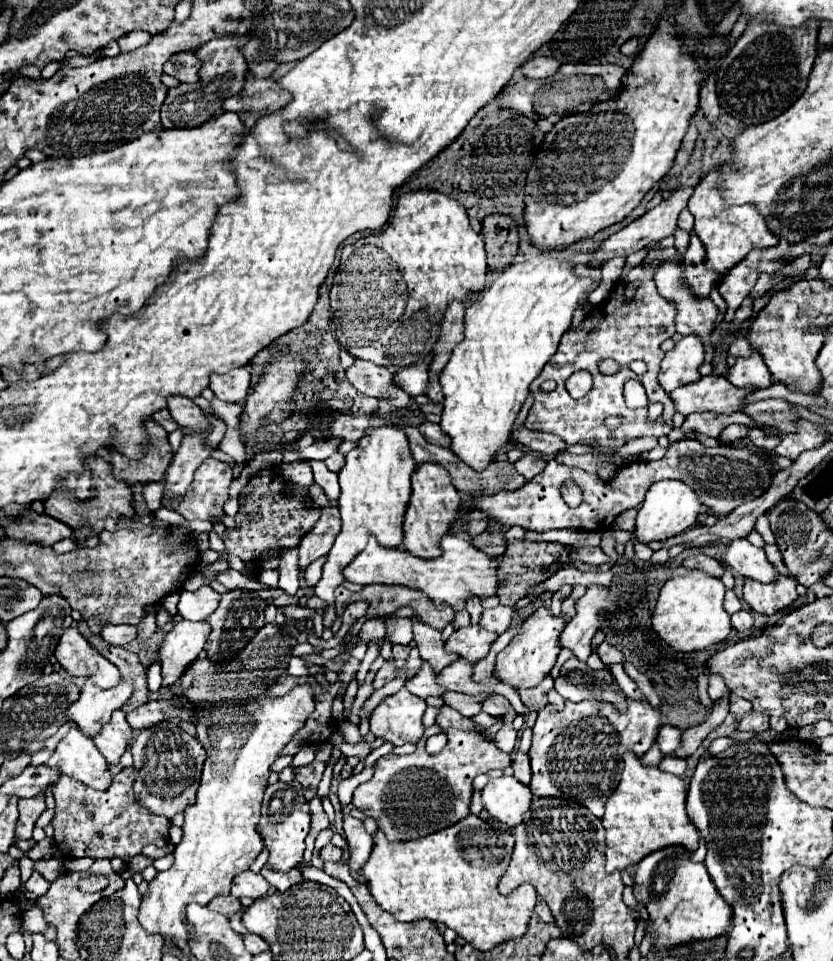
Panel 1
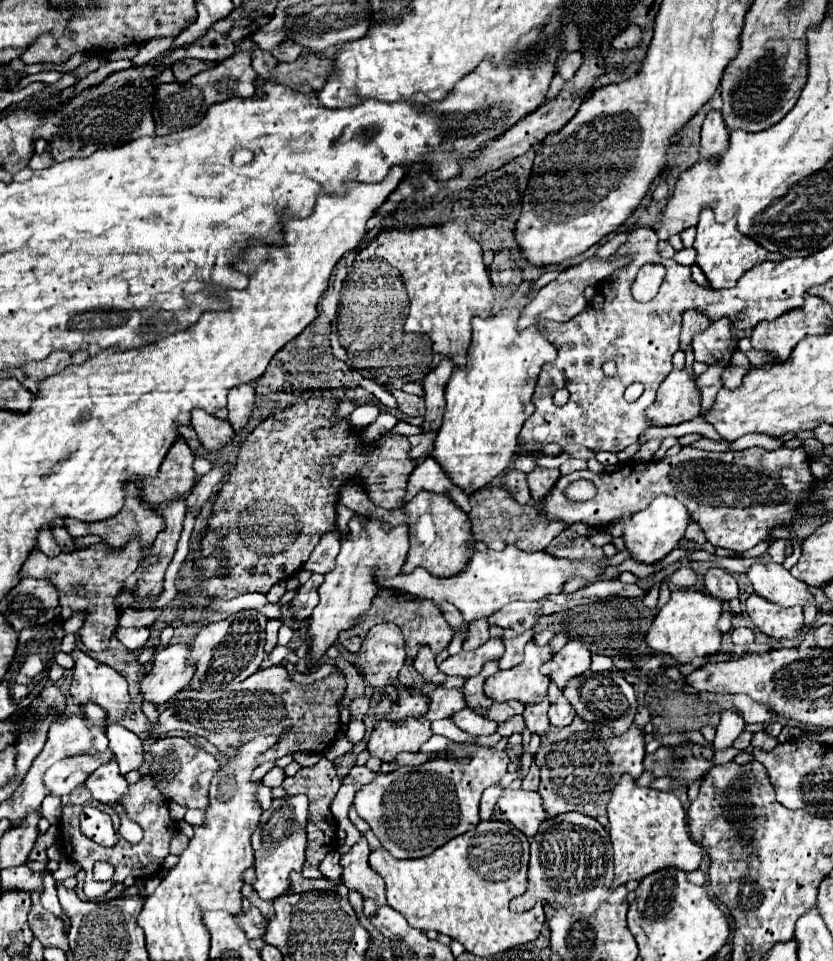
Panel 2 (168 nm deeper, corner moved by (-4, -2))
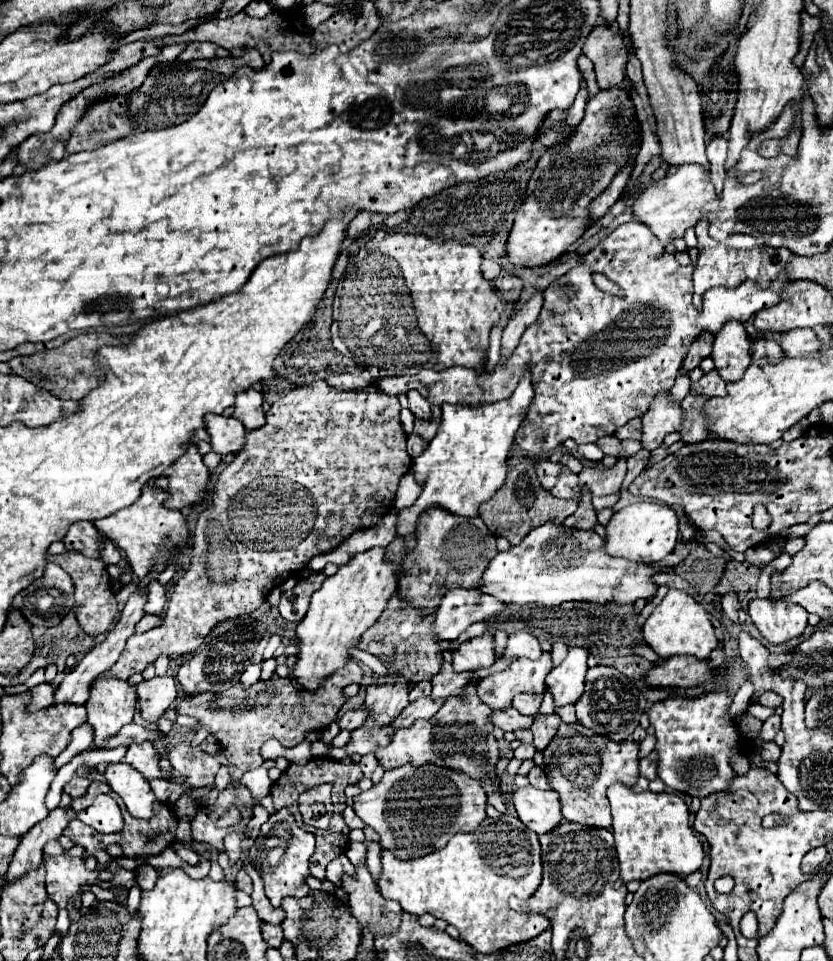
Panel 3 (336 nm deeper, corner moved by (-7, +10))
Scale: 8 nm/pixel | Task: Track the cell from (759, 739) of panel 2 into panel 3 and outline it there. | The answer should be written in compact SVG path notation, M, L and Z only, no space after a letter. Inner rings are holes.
M769 741L769 743L763 743L763 747L761 747L761 757L763 757L763 761L779 761L779 755L781 755L781 749L775 745L775 741Z

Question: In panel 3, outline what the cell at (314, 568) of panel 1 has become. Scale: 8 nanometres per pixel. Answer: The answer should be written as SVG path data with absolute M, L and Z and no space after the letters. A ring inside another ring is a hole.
M315 573L303 581L299 581L291 591L285 591L281 595L281 603L279 603L279 613L285 621L293 621L299 623L309 607L309 599L311 593L315 593L321 587L321 581L325 581L323 573Z

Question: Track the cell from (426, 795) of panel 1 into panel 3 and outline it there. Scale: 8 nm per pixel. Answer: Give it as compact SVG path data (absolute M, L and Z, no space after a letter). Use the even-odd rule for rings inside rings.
M405 765L385 773L379 785L363 791L353 801L357 817L379 835L379 847L407 861L443 849L457 833L477 831L485 819L487 795L481 781L469 779L461 771L437 765Z

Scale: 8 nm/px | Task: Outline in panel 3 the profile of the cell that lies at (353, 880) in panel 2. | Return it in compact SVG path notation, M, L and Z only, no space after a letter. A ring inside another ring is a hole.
M365 865L357 867L357 879L343 877L343 891L347 893L349 913L357 919L361 931L369 929L373 939L397 933L401 909L395 901L381 897Z

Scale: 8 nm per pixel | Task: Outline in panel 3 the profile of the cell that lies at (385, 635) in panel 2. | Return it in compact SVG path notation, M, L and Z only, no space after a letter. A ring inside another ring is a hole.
M387 675L389 679L397 681L395 685L369 685L365 697L367 717L373 717L377 727L389 725L407 705L409 685L403 675Z

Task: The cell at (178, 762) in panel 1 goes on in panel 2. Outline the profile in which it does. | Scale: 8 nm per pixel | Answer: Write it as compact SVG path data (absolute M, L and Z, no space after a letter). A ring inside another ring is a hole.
M164 737L154 739L150 745L152 753L152 765L150 775L156 783L156 787L172 801L176 801L182 807L194 807L194 809L206 809L208 805L208 785L212 779L212 773L220 767L214 755L206 753L204 749L192 745L184 737Z

